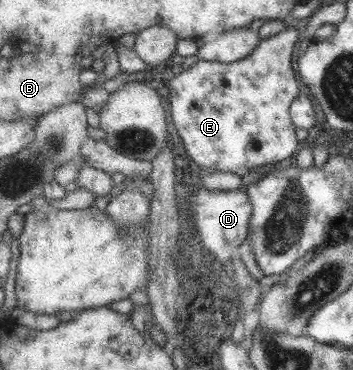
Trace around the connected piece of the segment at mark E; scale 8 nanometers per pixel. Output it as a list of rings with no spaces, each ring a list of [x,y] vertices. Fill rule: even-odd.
[[[290,21],[284,29],[270,39],[260,39],[258,46],[247,58],[230,64],[199,59],[195,65],[185,69],[178,76],[170,77],[174,125],[189,157],[200,169],[241,174],[287,163],[298,146],[289,107],[298,97],[297,74],[292,70],[294,66],[292,48],[298,42],[296,26],[301,24],[301,21]]]

